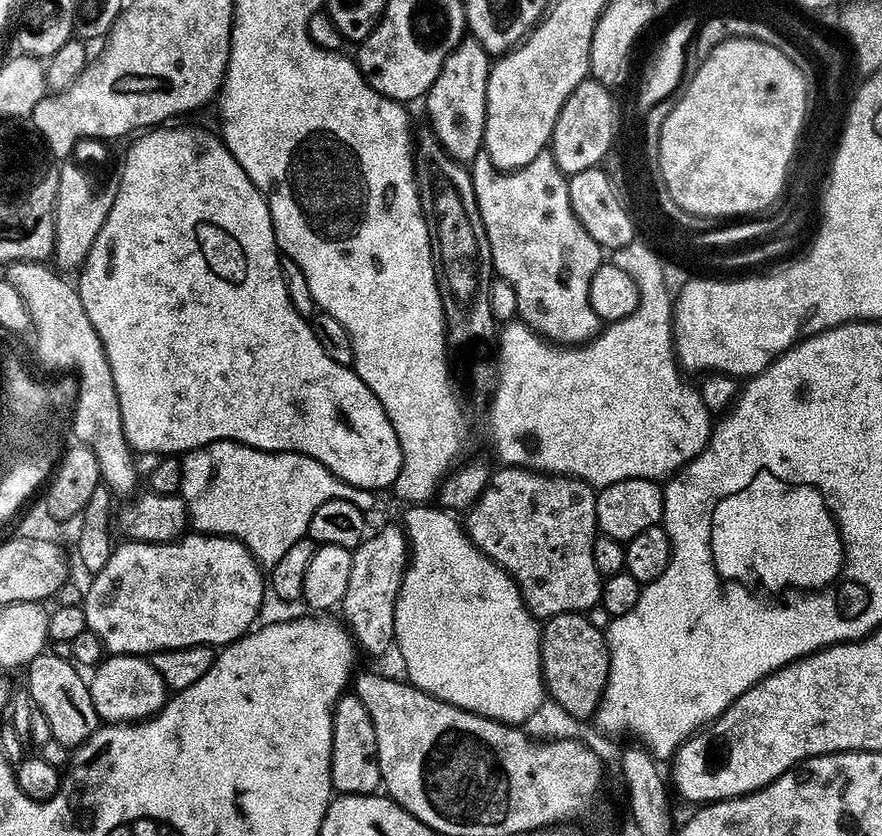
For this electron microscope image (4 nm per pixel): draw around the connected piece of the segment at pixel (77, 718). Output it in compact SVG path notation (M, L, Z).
M45 654L34 661L27 669L27 690L33 705L46 714L50 722L53 741L66 749L75 750L85 744L101 727L102 721L92 701L92 689L87 679L80 677L81 669L71 660L63 660L51 654Z

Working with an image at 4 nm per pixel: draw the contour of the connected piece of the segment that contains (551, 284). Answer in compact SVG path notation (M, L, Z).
M481 154L476 157L470 171L476 187L478 206L482 210L482 222L486 226L486 234L490 238L492 266L495 275L501 280L510 282L510 286L514 286L515 292L518 293L519 319L529 328L535 330L538 335L544 337L545 341L557 346L583 346L588 341L596 339L601 331L602 322L598 318L598 314L594 314L594 306L590 306L590 282L594 278L594 274L598 274L600 265L605 263L606 252L598 242L594 242L594 238L590 238L590 234L586 234L586 226L582 226L582 222L578 222L578 214L574 214L574 206L570 202L570 190L568 189L569 177L565 176L564 171L557 166L556 161L548 154L534 158L534 162L530 162L530 166L526 166L517 172L501 172L492 164L492 160L487 154Z

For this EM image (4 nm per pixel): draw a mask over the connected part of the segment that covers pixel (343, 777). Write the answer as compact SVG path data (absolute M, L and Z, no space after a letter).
M345 694L336 703L334 713L334 746L332 747L332 787L342 796L371 796L382 788L380 758L376 747L378 734L374 734L374 722L370 710L362 706L354 694Z

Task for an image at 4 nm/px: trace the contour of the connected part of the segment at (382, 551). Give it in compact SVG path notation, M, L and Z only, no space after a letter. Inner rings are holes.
M401 527L388 528L376 538L365 539L352 556L354 563L342 605L342 618L363 653L366 651L372 656L382 656L395 645L397 600L411 563L407 535Z

